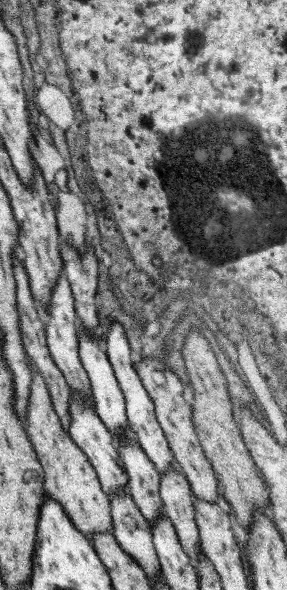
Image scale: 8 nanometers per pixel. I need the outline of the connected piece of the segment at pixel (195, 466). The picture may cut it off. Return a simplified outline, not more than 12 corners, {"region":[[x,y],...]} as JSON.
{"region":[[156,358],[134,368],[198,499],[220,504],[220,484],[186,402],[184,380]]}

